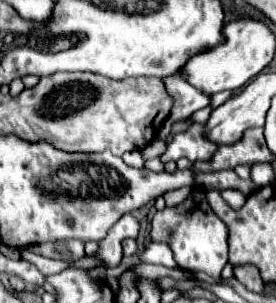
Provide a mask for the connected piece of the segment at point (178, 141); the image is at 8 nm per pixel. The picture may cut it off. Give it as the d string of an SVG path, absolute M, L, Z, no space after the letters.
M191 123L187 131L177 133L171 139L167 151L161 155L161 161L167 163L167 161L177 161L181 157L187 157L191 163L209 161L215 151L217 143L209 143L209 139L205 139L205 125Z

